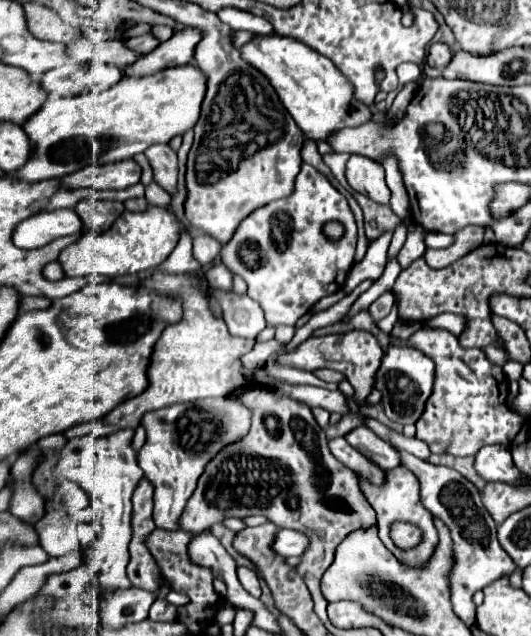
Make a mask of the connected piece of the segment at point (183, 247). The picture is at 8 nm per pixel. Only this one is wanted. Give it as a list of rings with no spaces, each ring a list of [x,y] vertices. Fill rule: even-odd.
[[[182,229],[177,248],[171,252],[171,256],[159,266],[161,272],[171,272],[171,274],[181,274],[181,272],[191,272],[201,268],[201,264],[193,258],[191,252],[191,236],[187,230]]]

